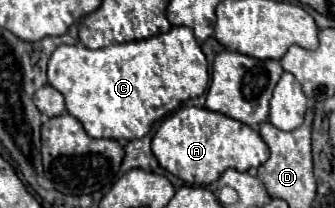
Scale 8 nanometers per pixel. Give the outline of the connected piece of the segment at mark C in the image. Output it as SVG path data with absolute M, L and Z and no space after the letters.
M172 26L166 34L126 44L112 44L100 50L90 50L82 44L60 44L48 60L48 82L64 96L66 108L76 116L92 138L134 140L146 136L156 120L172 114L182 102L204 94L208 86L208 62L202 54L192 28Z

